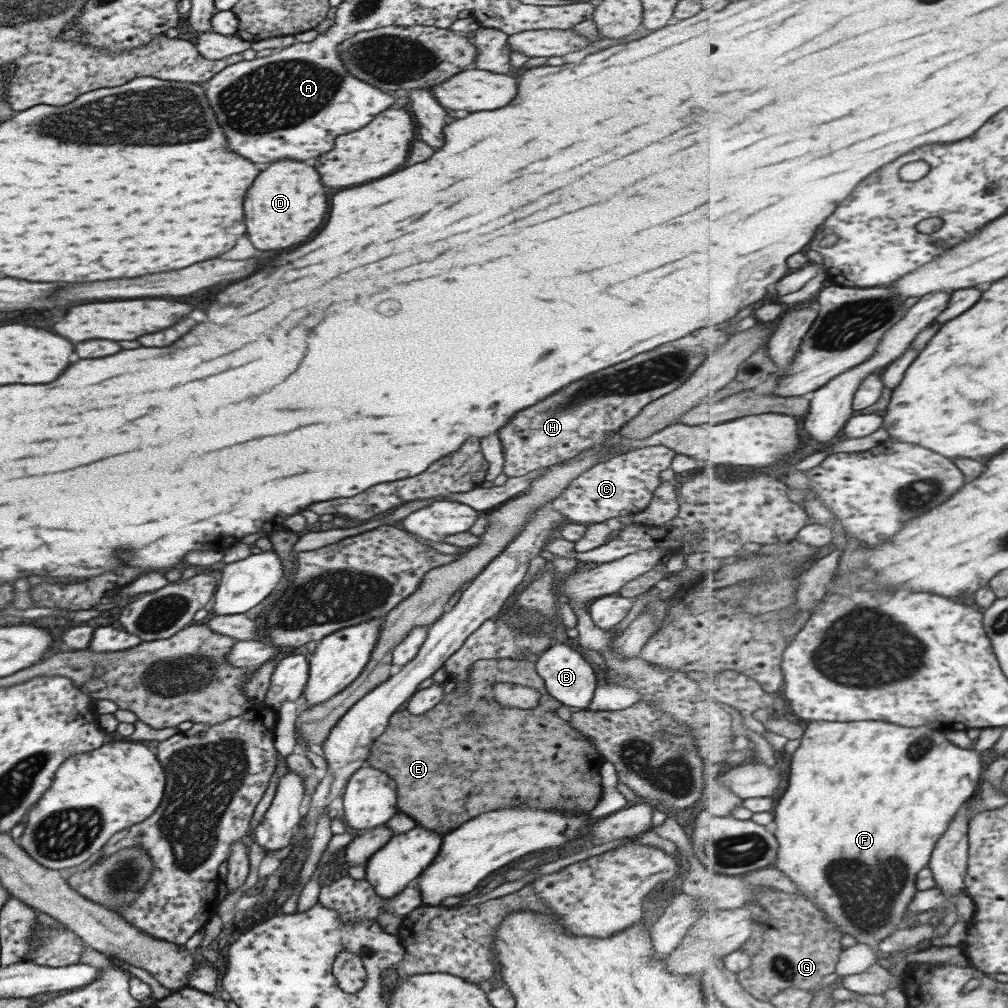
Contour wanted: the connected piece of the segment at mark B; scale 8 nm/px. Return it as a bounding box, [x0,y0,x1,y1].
[534,643,595,709]

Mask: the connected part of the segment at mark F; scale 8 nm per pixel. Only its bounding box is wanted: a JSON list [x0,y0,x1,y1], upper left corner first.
[773,720,985,958]

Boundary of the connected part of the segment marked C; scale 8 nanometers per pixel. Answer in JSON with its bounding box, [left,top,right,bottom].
[549,445,673,525]

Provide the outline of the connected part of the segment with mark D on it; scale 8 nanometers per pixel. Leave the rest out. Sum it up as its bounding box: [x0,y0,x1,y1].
[243,160,327,250]

